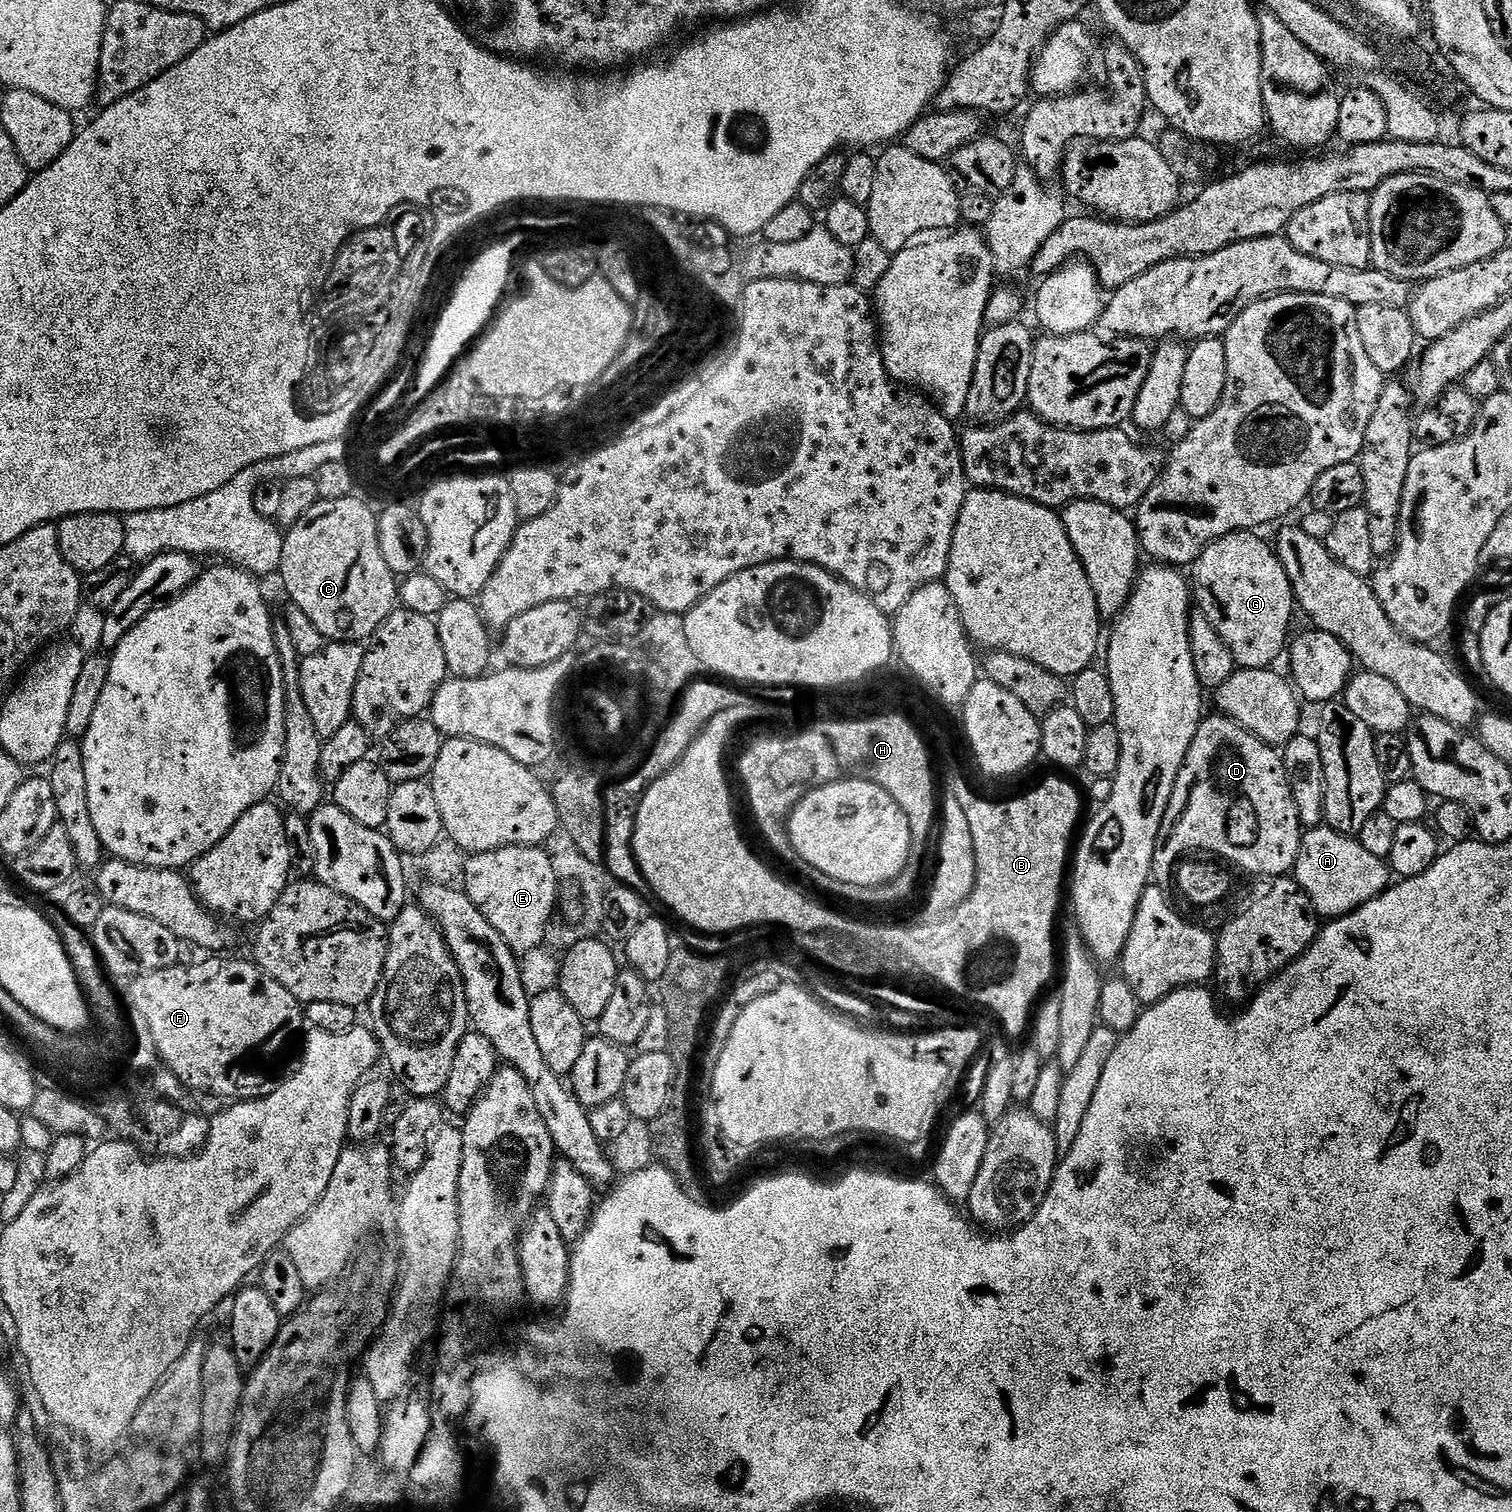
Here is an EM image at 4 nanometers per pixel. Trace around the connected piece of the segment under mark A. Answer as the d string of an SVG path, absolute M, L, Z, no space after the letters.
M1327 826L1309 828L1301 835L1294 879L1315 906L1317 917L1335 918L1358 910L1389 888L1388 876L1389 865L1370 854L1359 839L1351 835L1344 835Z

